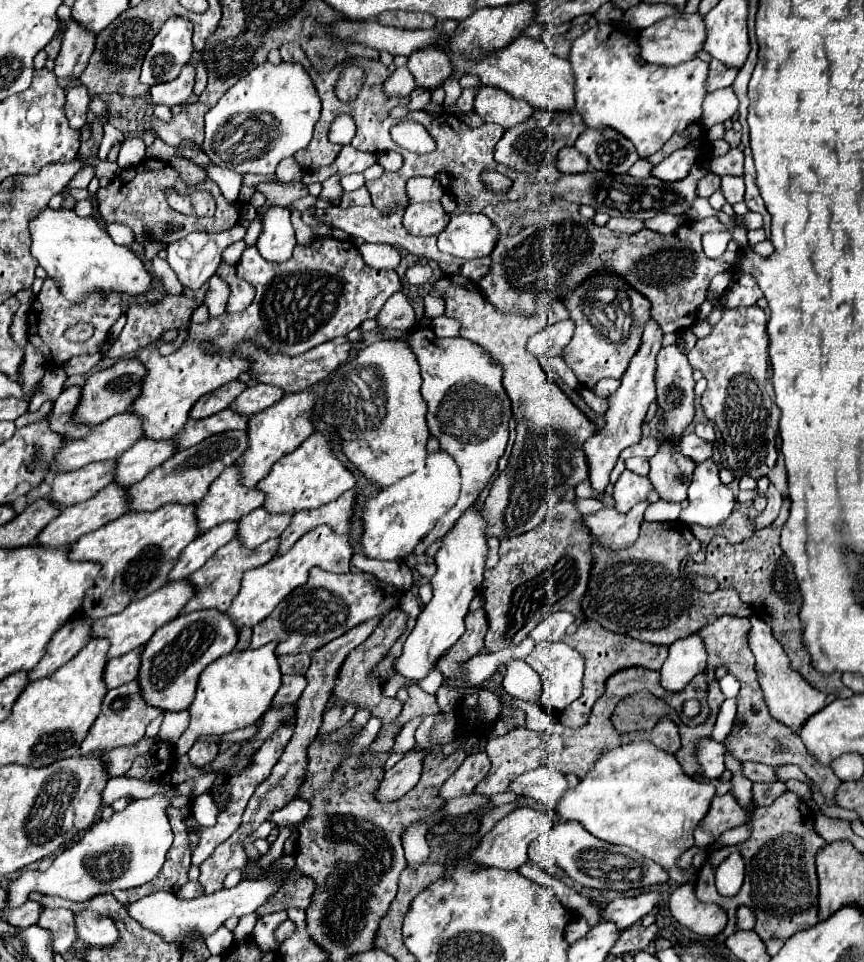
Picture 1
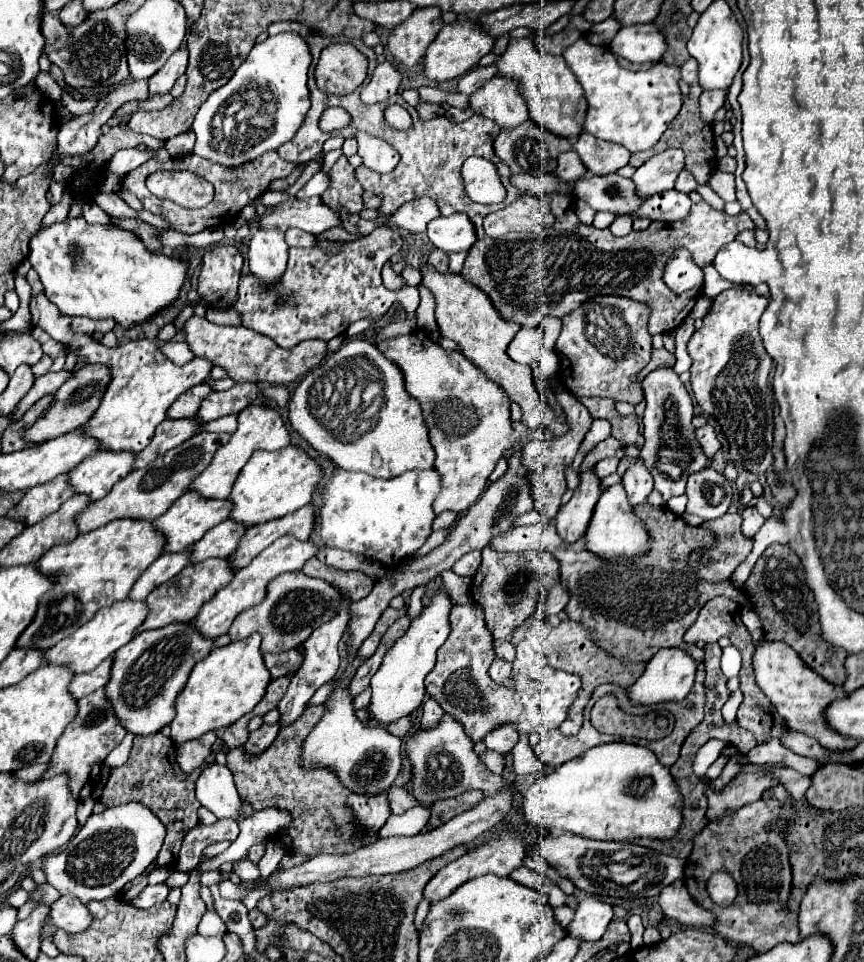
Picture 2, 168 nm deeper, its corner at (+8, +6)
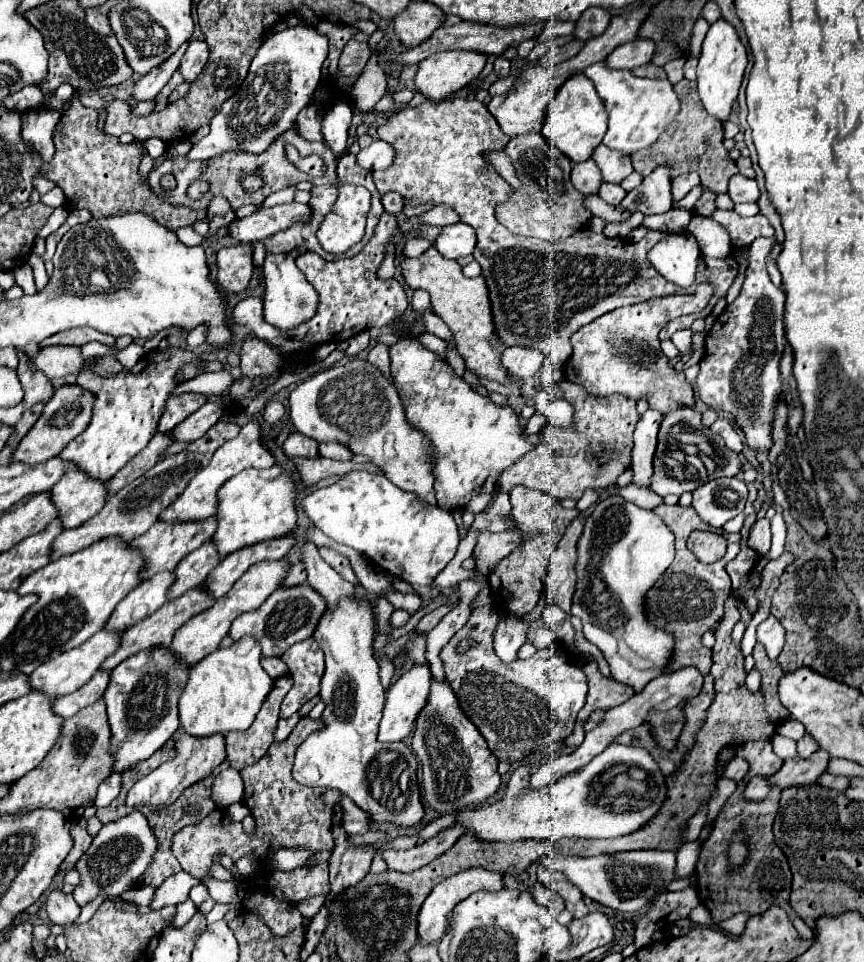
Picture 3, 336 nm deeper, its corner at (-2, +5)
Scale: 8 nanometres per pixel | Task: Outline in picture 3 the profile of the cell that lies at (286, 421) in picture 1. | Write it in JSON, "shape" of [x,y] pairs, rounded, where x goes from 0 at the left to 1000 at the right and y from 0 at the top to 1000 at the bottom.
{"shape":[[[295,437],[286,439],[277,453],[270,457],[263,457],[256,466],[251,466],[251,470],[247,472],[244,480],[216,503],[214,511],[205,516],[203,522],[198,522],[184,536],[184,541],[189,543],[228,543],[228,541],[237,541],[242,536],[249,534],[251,530],[251,509],[272,493],[277,493],[284,486],[314,486],[318,482],[318,476],[309,470],[309,466],[302,462],[300,455],[300,441]]]}

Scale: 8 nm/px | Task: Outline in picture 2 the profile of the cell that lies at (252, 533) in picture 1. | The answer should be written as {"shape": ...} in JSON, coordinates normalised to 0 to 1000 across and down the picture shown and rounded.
{"shape":[[[260,540],[258,544],[253,544],[249,550],[240,552],[235,560],[230,560],[221,571],[221,585],[242,581],[242,579],[265,579],[277,562],[281,560],[281,556],[286,554],[286,546],[274,544],[270,540]]]}

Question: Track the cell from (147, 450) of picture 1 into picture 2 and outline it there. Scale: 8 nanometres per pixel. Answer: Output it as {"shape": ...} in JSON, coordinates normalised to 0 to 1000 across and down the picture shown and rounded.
{"shape":[[[110,469],[96,477],[89,488],[80,490],[80,502],[89,512],[101,512],[105,521],[122,517],[128,506],[154,490],[159,471],[154,469]]]}

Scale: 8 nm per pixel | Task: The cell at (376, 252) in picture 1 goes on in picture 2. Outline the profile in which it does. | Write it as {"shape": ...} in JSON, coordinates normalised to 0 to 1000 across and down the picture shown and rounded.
{"shape":[[[448,271],[446,278],[443,278],[443,294],[446,294],[450,300],[462,300],[462,298],[466,298],[466,294],[459,294],[459,292],[462,292],[462,288],[459,288],[457,282],[453,280],[453,271]]]}

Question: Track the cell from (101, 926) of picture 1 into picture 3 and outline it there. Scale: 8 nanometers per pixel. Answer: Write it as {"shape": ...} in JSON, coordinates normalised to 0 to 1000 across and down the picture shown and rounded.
{"shape":[[[59,925],[54,931],[54,950],[61,960],[84,960],[94,948],[89,938],[82,929],[75,929],[73,925]]]}

